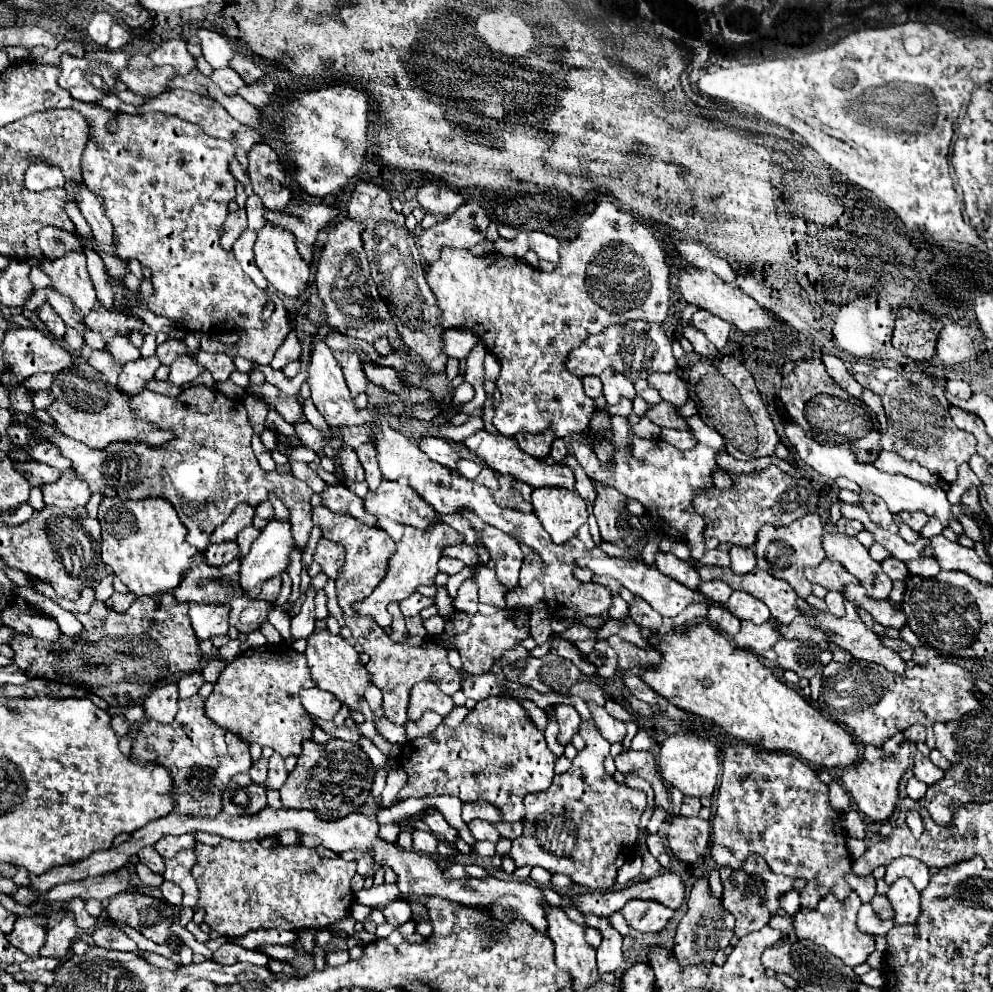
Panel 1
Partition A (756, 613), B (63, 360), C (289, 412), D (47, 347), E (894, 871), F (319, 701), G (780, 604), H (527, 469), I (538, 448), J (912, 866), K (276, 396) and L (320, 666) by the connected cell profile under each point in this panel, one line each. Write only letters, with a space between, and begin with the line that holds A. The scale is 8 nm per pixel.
A
B D
C K
E J
F
G
H
I
L

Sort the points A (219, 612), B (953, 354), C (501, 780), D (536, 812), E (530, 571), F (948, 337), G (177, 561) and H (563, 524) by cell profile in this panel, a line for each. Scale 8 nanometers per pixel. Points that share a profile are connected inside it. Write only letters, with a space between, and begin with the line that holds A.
A
B F
C
D
E
G
H

